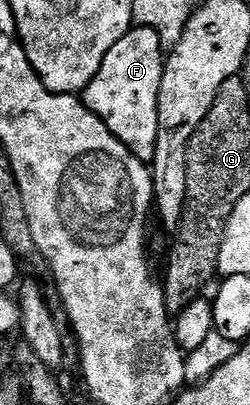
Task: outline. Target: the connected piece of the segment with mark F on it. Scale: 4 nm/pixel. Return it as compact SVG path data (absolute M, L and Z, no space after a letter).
M136 25L128 34L121 36L113 48L105 56L101 68L94 80L87 85L85 101L87 107L109 129L126 144L139 159L145 163L152 163L155 160L155 145L159 135L159 89L163 79L163 64L165 61L165 46L160 31L151 26Z

